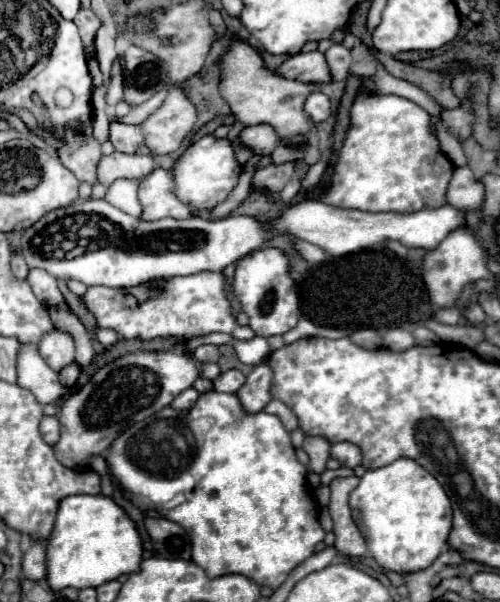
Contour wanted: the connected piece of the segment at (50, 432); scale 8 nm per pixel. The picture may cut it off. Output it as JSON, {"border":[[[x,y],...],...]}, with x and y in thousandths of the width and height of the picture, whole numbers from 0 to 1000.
{"border":[[[86,691],[78,704],[78,718],[98,741],[110,741],[118,734],[118,718],[122,718],[118,698],[110,691]]]}

